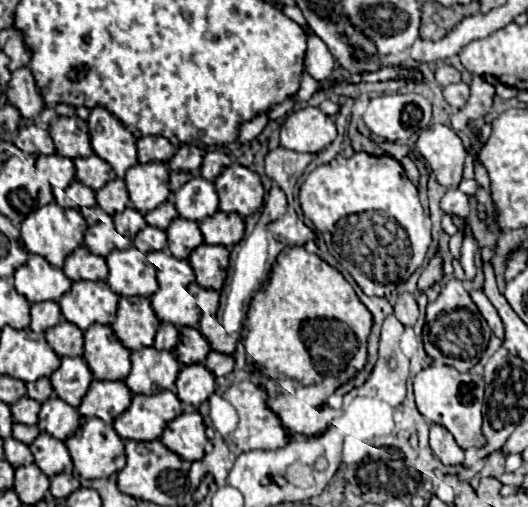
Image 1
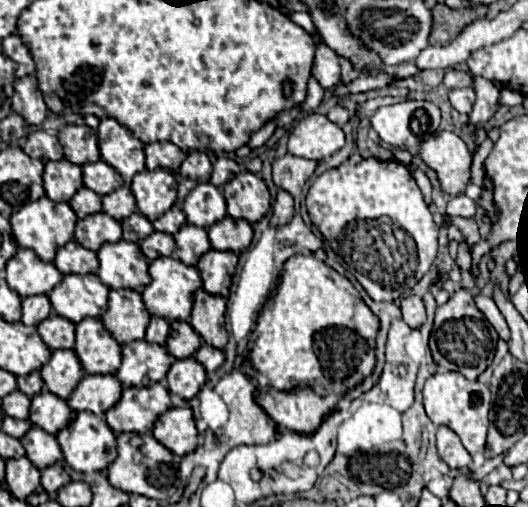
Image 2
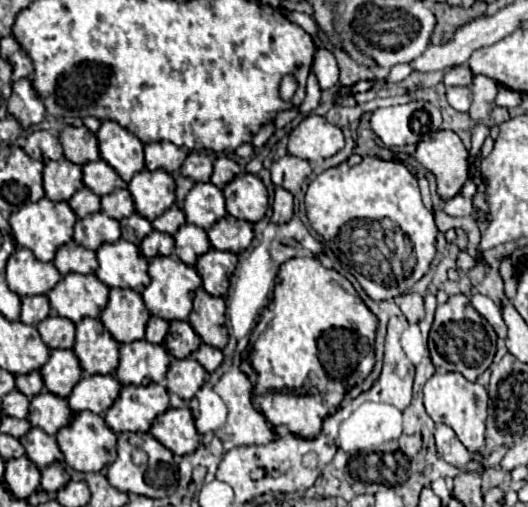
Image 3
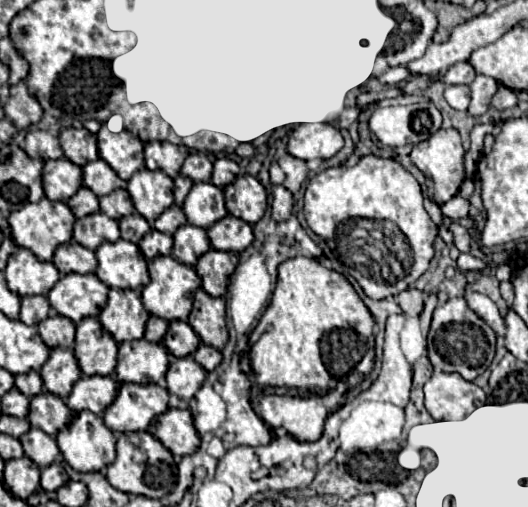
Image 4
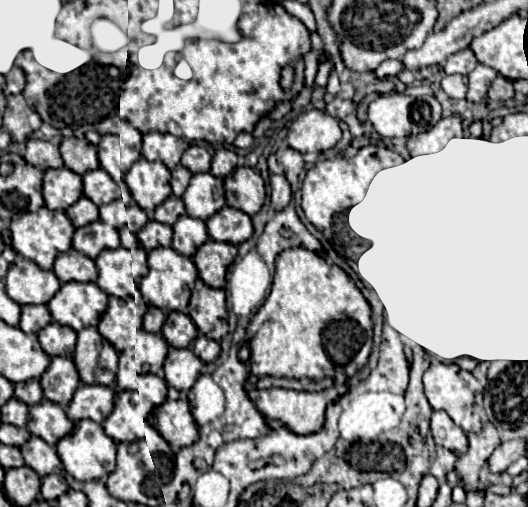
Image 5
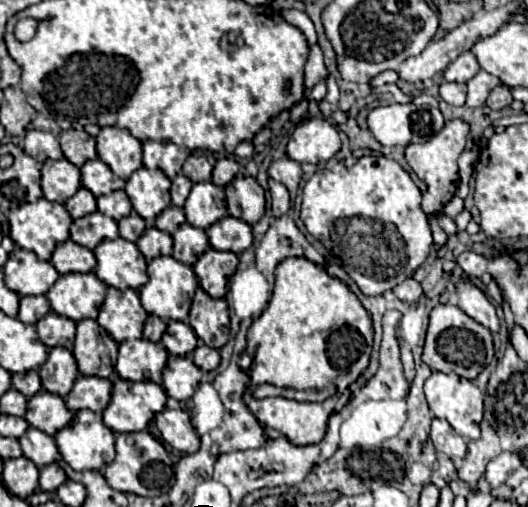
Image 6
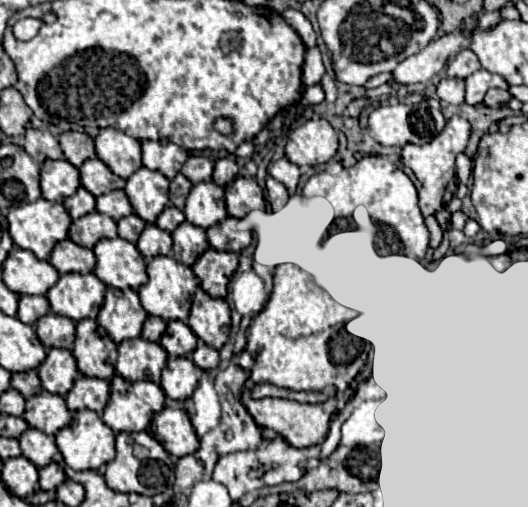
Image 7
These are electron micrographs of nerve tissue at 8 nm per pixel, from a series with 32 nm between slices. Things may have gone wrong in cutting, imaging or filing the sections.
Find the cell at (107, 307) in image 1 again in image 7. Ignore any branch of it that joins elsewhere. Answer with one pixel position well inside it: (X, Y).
(77, 297)

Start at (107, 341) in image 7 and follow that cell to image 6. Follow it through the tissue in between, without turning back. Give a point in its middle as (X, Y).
(95, 352)

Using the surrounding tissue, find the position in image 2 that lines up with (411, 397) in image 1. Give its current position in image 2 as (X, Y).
(419, 403)

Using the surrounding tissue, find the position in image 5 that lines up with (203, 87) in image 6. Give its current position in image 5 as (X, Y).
(202, 78)

